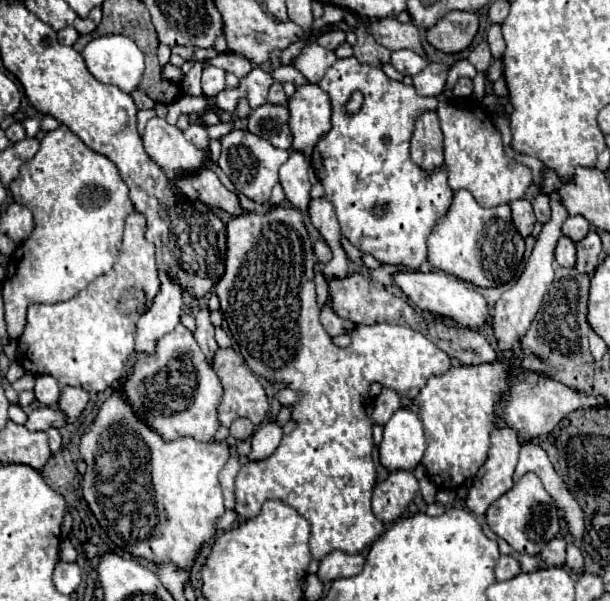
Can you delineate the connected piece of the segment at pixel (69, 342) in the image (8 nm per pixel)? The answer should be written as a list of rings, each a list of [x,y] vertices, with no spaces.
[[[130,213],[124,241],[114,269],[96,277],[76,297],[56,303],[28,307],[28,323],[18,339],[18,361],[32,375],[52,375],[60,389],[82,387],[88,393],[110,389],[122,375],[122,365],[134,349],[136,321],[160,291],[154,267],[154,245],[146,241],[144,215]]]

